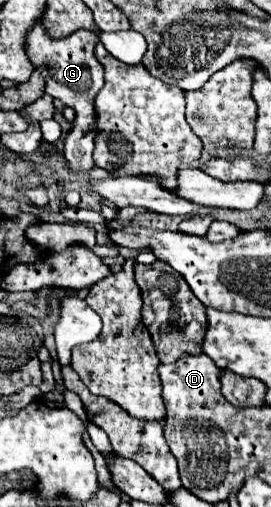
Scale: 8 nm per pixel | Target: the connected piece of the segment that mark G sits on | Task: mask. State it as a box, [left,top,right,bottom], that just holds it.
[27,18,103,172]

